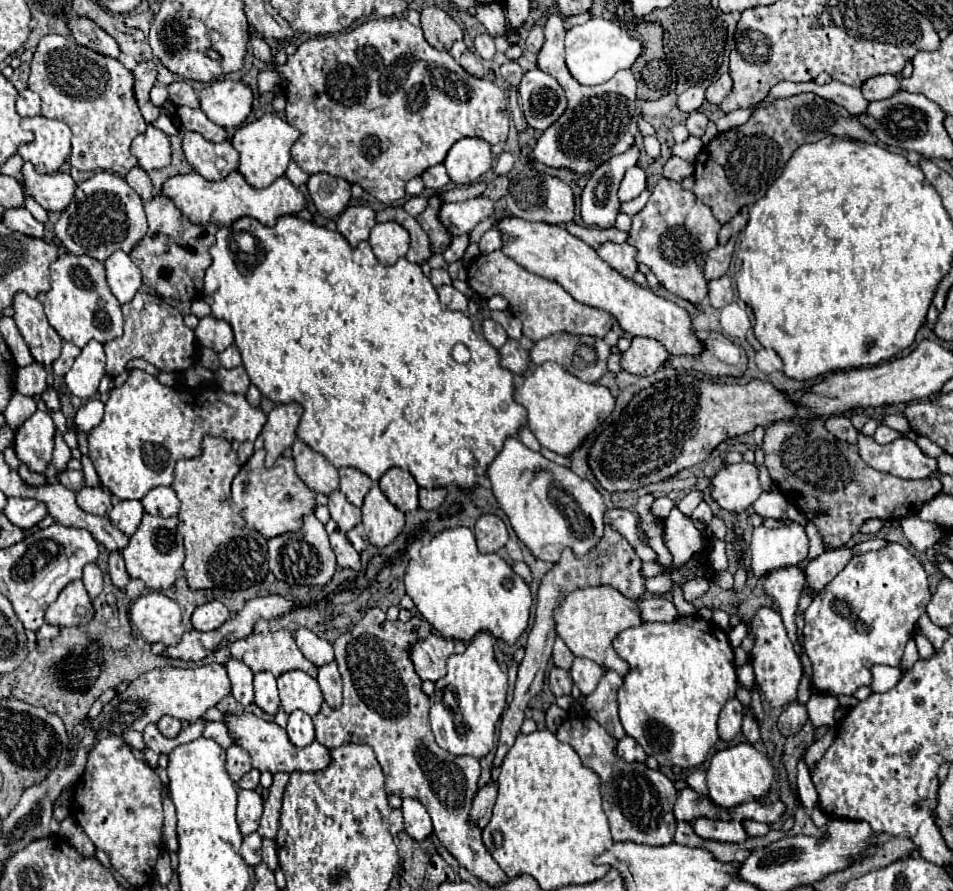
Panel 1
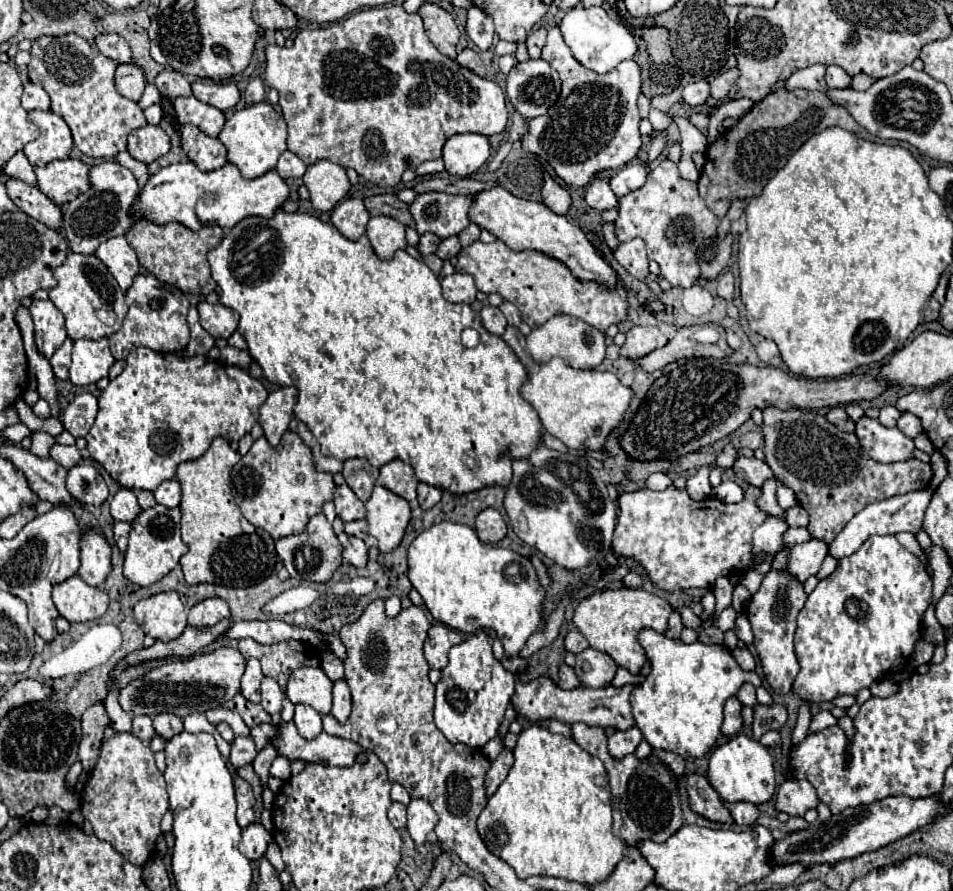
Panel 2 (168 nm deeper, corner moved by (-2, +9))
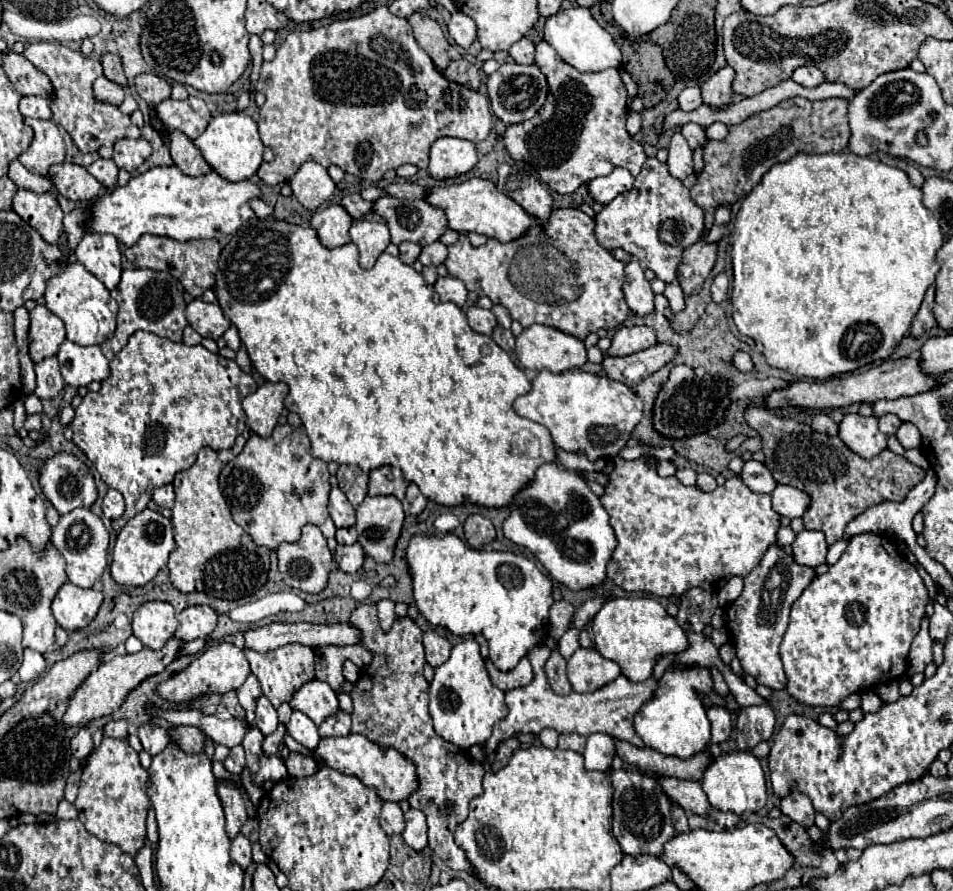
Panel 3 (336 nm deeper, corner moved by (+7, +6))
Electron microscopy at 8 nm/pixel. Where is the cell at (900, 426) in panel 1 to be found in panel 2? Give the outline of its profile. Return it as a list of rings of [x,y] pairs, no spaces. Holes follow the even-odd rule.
[[[904,412],[900,416],[900,420],[898,420],[898,430],[902,430],[910,438],[916,438],[922,432],[922,424],[920,424],[920,420],[914,414]]]

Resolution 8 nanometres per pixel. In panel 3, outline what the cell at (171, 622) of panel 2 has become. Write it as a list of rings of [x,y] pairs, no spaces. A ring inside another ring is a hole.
[[[149,601],[133,615],[133,635],[149,649],[161,649],[179,627],[171,603]]]

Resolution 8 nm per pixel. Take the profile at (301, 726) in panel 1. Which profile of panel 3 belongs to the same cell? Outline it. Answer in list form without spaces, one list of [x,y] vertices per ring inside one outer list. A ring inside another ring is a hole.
[[[293,711],[291,721],[287,723],[287,731],[289,735],[301,743],[307,749],[315,749],[319,745],[319,733],[317,733],[317,725],[301,711]]]

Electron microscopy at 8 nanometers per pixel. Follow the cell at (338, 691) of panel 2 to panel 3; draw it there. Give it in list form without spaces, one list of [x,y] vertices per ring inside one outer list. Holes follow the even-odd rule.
[[[345,711],[331,715],[319,725],[319,735],[325,737],[347,737],[351,733],[351,717]]]

